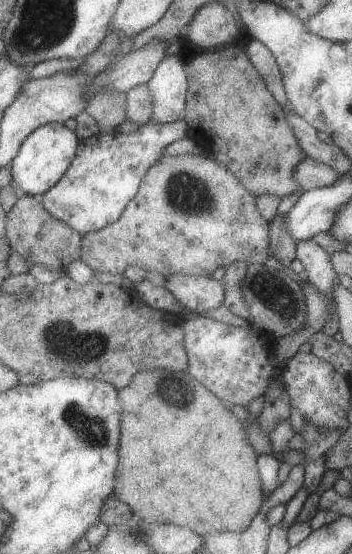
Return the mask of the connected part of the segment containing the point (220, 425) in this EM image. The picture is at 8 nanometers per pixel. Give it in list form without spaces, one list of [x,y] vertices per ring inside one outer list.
[[[170,370],[141,372],[120,392],[125,422],[115,496],[129,504],[134,514],[149,524],[188,527],[203,537],[217,532],[248,530],[264,501],[264,483],[257,466],[259,454],[250,442],[245,424],[223,404],[223,400],[189,372]]]

